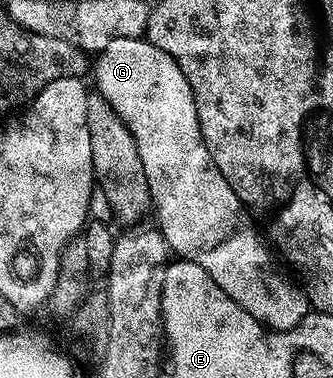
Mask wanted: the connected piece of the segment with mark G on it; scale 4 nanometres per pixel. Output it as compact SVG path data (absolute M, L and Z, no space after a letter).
M118 37L95 56L94 75L95 71L95 90L112 106L114 113L122 117L126 129L130 129L138 145L138 157L142 157L142 169L146 169L146 181L152 194L154 219L156 215L155 222L168 242L171 254L186 261L194 261L194 265L202 265L202 269L214 277L216 284L231 299L238 301L238 305L242 305L250 317L265 327L283 333L291 331L310 310L308 297L295 282L292 284L280 272L276 264L277 256L270 250L261 228L254 222L234 189L230 189L226 177L218 173L218 165L214 165L200 132L194 93L174 57L162 53L162 49L149 43L147 38Z

